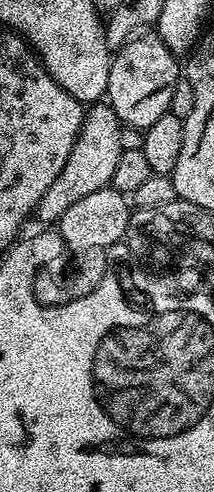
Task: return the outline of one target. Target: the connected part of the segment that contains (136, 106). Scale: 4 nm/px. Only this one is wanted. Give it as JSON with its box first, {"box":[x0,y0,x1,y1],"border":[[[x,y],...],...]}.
{"box":[105,33,183,129],"border":[[[153,33],[149,34],[134,37],[112,56],[109,64],[105,90],[107,102],[113,106],[126,128],[144,129],[155,125],[159,117],[168,115],[171,93],[175,93],[177,80],[183,75],[183,67],[178,56],[174,55],[171,49],[167,49],[167,45],[160,37]]]}

